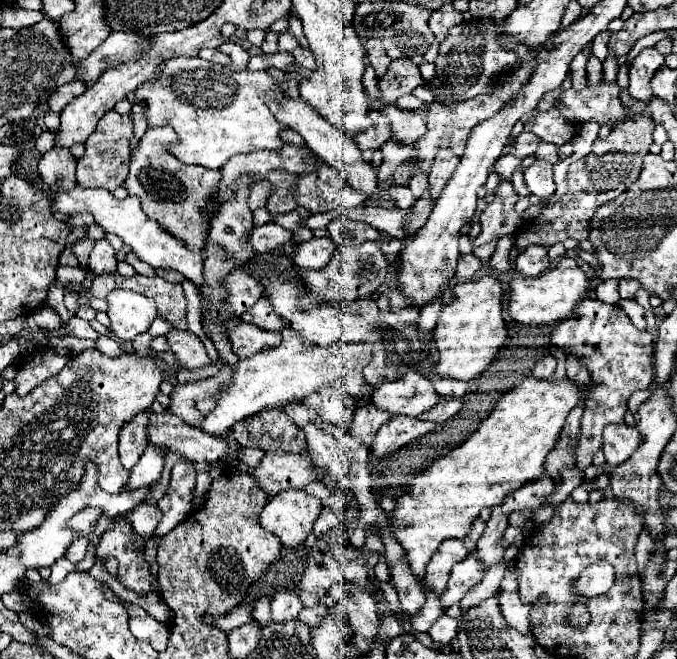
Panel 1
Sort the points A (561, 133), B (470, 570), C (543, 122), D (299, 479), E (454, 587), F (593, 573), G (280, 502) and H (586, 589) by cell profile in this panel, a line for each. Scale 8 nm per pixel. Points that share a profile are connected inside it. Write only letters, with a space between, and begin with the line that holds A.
A C
B E
D
F H
G

